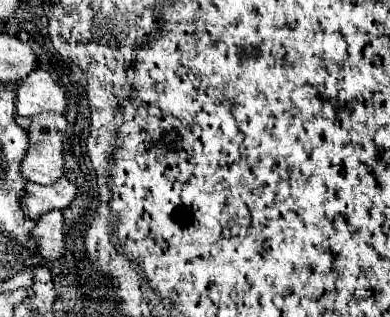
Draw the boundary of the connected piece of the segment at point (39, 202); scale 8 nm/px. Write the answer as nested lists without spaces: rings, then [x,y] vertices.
[[[59,178],[53,186],[41,186],[35,182],[27,182],[21,194],[21,210],[27,218],[37,220],[41,214],[53,210],[53,208],[67,208],[71,200],[75,198],[77,188],[67,180]]]

